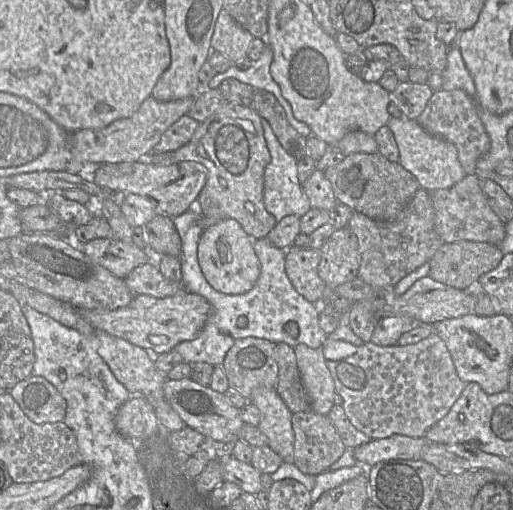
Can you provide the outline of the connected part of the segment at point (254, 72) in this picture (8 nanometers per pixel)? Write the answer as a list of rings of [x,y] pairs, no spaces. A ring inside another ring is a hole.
[[[266,45],[261,57],[252,62],[247,70],[240,70],[235,64],[224,73],[216,74],[208,83],[207,88],[218,89],[224,79],[234,78],[238,81],[248,84],[255,89],[265,90],[272,93],[285,110],[289,123],[302,136],[309,138],[312,136],[311,129],[303,122],[298,121],[294,115],[289,102],[284,98],[280,87],[274,81],[270,73],[270,65],[273,59],[273,51],[270,46]]]

